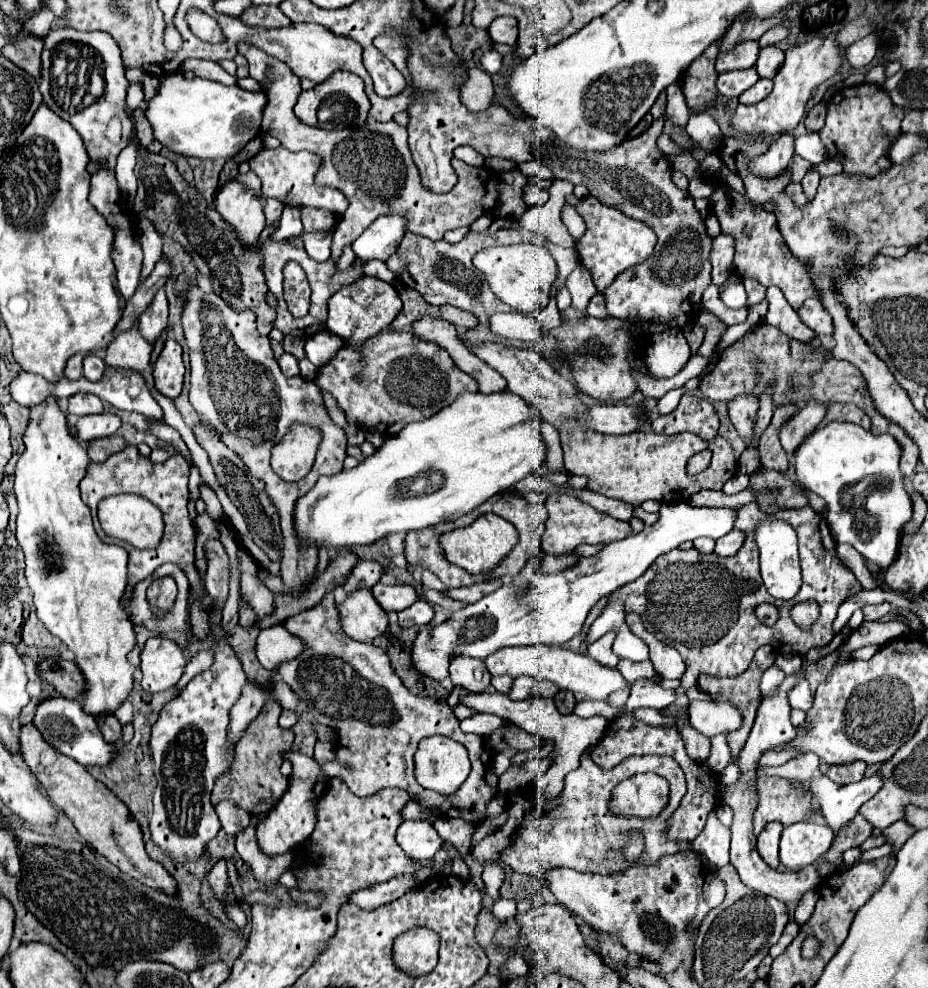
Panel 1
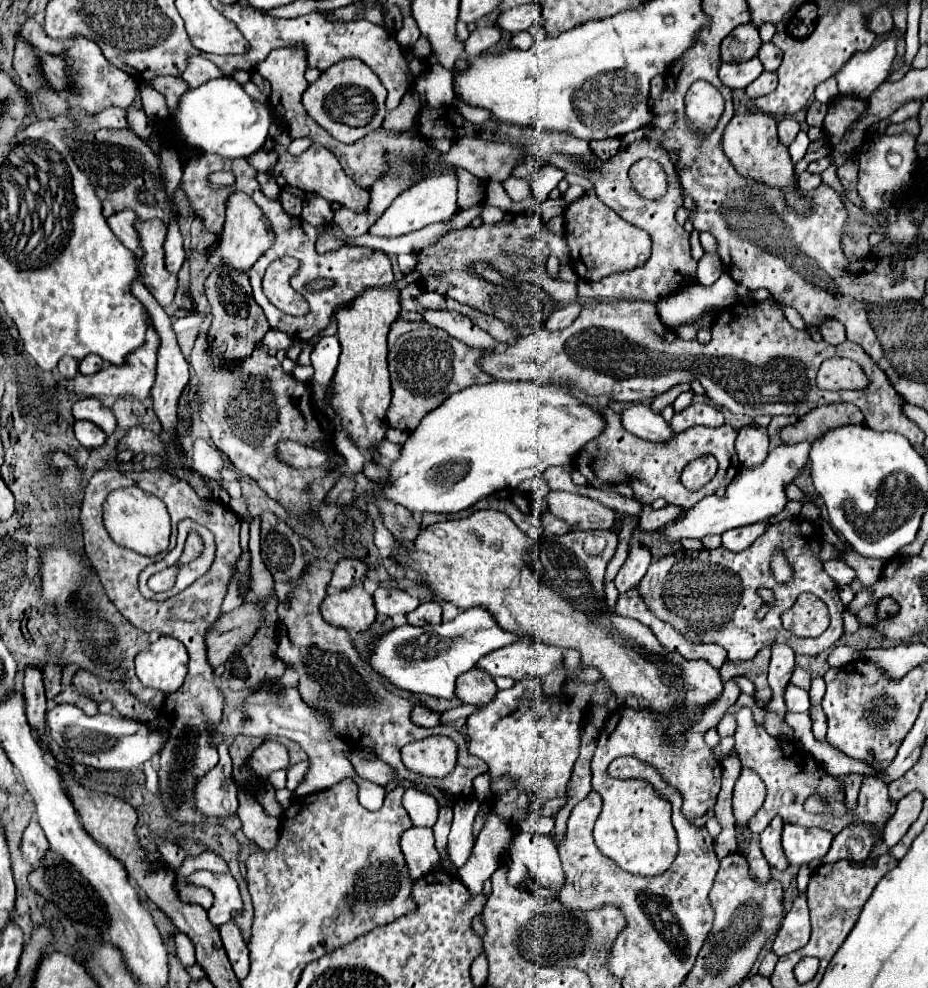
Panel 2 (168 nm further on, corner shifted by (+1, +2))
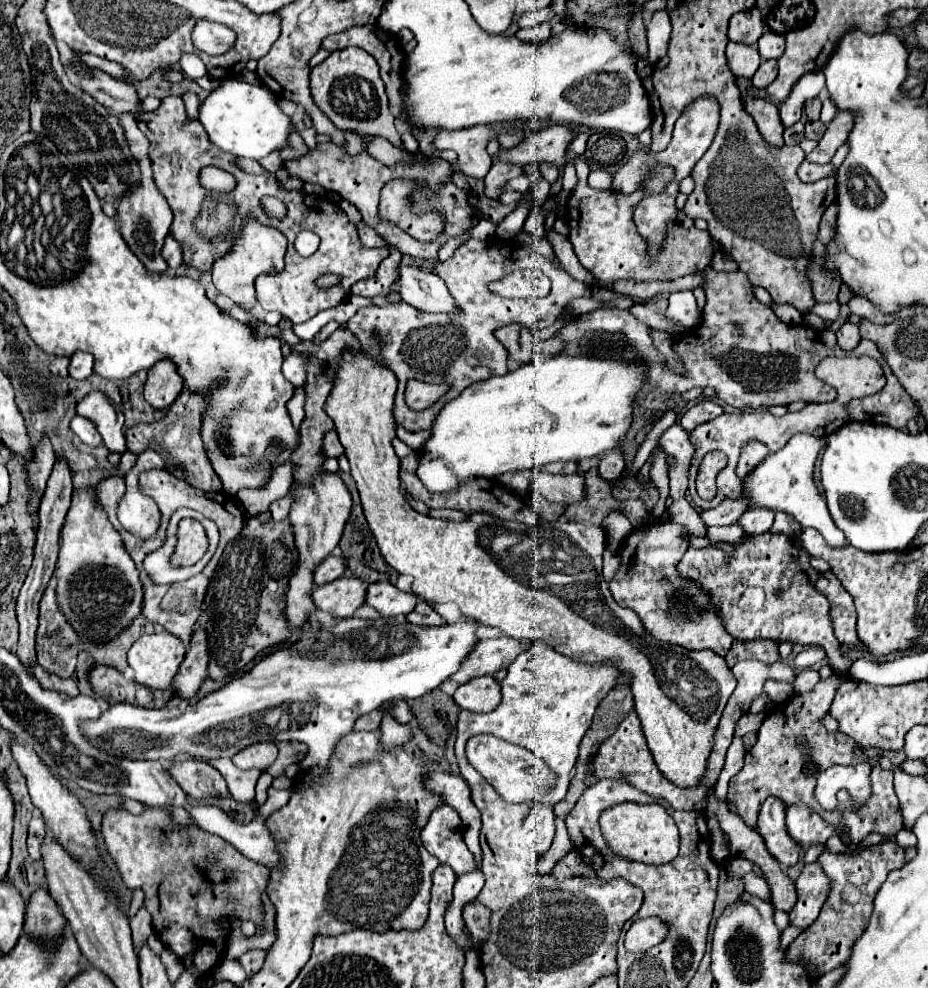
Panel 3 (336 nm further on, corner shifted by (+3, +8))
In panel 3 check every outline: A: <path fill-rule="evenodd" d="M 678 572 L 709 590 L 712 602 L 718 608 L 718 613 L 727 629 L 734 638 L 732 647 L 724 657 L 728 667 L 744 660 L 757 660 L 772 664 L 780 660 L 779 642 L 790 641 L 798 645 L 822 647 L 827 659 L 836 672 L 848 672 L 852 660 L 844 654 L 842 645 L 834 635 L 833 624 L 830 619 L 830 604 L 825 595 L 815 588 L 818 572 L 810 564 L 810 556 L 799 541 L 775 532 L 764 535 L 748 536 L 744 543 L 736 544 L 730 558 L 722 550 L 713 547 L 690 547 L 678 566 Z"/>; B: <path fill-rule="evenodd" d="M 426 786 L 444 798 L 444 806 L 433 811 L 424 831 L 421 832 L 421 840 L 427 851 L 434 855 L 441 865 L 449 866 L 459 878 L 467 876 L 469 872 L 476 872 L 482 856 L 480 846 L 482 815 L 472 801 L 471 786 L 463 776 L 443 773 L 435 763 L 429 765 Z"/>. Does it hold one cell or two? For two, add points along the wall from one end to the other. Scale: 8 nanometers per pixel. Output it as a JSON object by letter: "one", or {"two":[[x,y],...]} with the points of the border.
{"A":{"two":[[734,640],[769,638],[778,642]]},"B":{"two":[[444,804],[449,804],[460,816],[465,828],[463,840],[478,863]]}}

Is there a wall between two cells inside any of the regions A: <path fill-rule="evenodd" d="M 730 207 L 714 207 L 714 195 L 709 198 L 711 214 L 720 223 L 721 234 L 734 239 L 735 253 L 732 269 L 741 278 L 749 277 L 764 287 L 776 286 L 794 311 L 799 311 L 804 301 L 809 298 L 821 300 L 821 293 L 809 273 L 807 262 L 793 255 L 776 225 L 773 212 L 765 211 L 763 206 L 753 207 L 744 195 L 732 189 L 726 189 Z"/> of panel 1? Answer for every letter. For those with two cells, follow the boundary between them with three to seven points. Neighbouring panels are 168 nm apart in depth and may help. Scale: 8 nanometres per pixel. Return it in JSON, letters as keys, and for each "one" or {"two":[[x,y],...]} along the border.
{"A":"one"}

